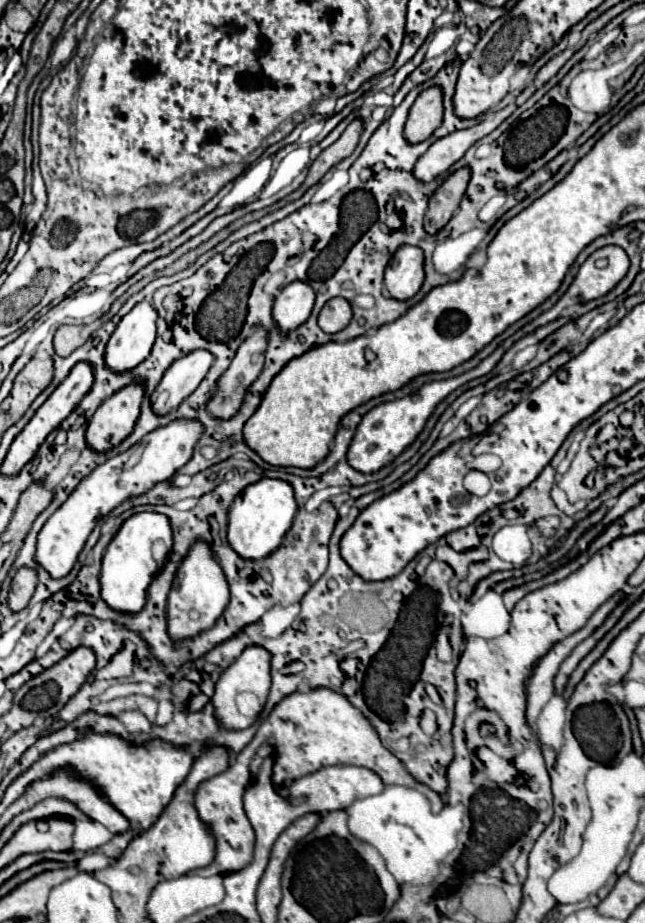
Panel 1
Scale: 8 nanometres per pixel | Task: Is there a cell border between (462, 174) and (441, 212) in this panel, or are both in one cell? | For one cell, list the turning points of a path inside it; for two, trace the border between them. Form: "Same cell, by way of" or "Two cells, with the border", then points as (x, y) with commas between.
Same cell, by way of (456, 194)

